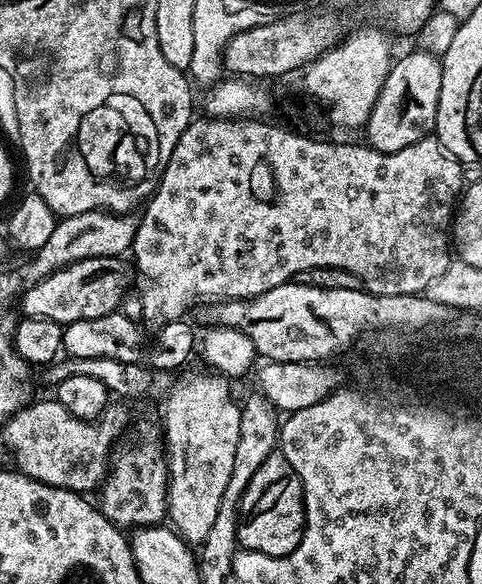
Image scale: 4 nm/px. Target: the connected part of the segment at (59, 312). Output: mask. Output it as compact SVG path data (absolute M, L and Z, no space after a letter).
M86 257L43 280L36 281L22 295L22 313L49 318L64 326L74 321L89 321L90 318L107 316L121 306L121 298L129 286L131 268L123 262L125 261L120 257Z

